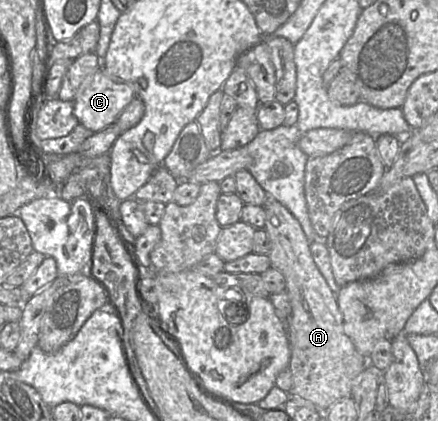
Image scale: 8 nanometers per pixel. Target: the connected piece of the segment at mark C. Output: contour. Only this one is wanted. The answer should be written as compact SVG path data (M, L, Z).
M100 69L78 91L73 103L73 114L79 123L92 132L102 131L113 125L122 111L137 97L138 84L113 80Z

